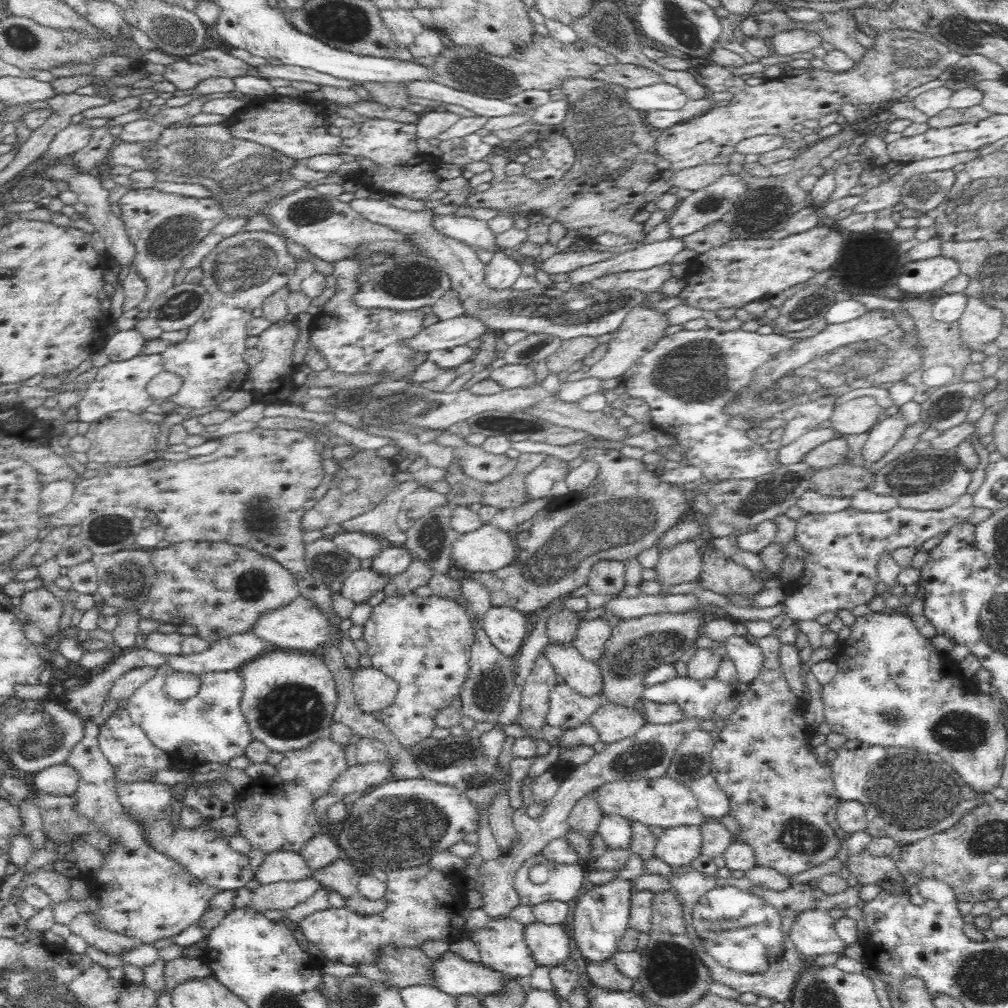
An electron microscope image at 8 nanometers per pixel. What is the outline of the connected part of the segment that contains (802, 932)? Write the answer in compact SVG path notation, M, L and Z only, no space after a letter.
M803 910L790 927L790 940L808 959L830 952L842 953L845 944L834 928L834 921L827 910Z

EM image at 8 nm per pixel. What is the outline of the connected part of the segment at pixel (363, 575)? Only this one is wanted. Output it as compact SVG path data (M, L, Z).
M370 568L360 569L345 578L340 593L355 604L362 604L368 602L368 599L372 598L376 592L383 591L388 582L390 579L381 578Z

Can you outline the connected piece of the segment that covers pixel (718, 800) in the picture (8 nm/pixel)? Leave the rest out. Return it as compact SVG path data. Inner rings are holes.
M711 773L694 780L688 788L697 799L700 812L707 820L719 820L729 814L730 800Z

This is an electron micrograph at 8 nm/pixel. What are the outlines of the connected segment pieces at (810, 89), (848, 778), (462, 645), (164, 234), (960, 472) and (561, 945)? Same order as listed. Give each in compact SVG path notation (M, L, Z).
M906 28L880 30L874 39L873 47L866 49L862 60L858 64L855 63L849 71L841 73L827 68L819 70L810 66L809 69L783 74L778 78L768 78L759 85L751 86L746 85L741 77L734 77L727 69L712 63L697 72L697 81L708 91L730 91L734 94L732 100L727 106L714 105L706 114L663 129L660 136L655 139L655 147L658 149L658 154L669 161L672 171L684 170L700 164L720 164L734 154L738 142L742 142L744 138L762 134L787 137L792 134L794 124L803 123L804 120L818 120L826 114L839 111L843 102L850 102L852 106L869 104L869 106L882 107L886 102L902 101L912 88L936 80L942 72L955 66L960 60L960 54L934 40L930 34Z
M848 740L841 748L837 750L838 756L832 762L831 768L833 773L833 782L840 801L857 801L864 805L867 820L867 828L865 829L870 836L873 837L890 837L897 844L897 848L902 848L916 841L925 839L926 837L937 835L948 830L950 827L956 826L968 812L976 807L985 804L990 800L988 795L978 793L977 790L970 788L968 784L952 769L950 764L944 762L940 756L931 753L922 753L917 749L910 747L878 747L859 742L858 740Z
M414 592L402 596L388 596L372 608L371 615L363 627L362 638L367 642L367 654L372 668L377 668L398 683L397 695L389 708L381 711L382 723L391 735L406 749L411 749L432 736L436 728L434 718L441 709L446 709L460 694L468 674L470 652L476 635L474 626L464 607L449 597L421 597Z
M155 187L130 189L118 201L121 212L119 217L136 250L132 268L146 282L147 294L137 307L136 320L149 317L154 302L174 285L177 271L183 268L183 259L192 251L215 226L223 219L222 205L214 198L180 196L159 191Z
M929 449L915 450L900 455L896 460L889 462L883 469L877 470L873 480L872 490L882 496L892 496L897 500L897 506L900 508L911 508L918 511L933 511L934 509L943 509L955 503L959 496L966 492L972 473L968 472L962 465L954 449Z
M534 921L525 926L523 935L537 966L557 967L572 956L572 939L560 925Z

